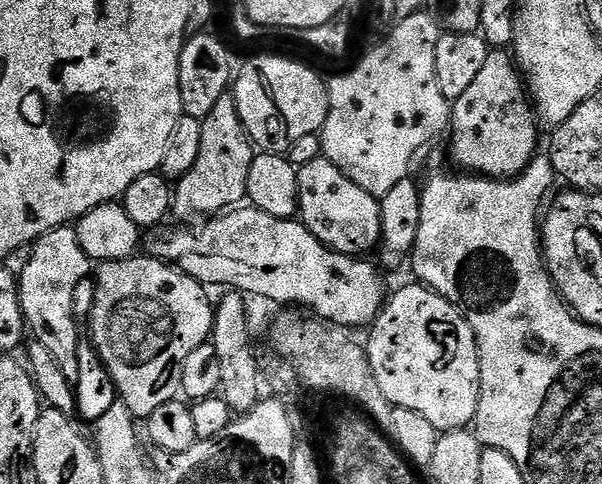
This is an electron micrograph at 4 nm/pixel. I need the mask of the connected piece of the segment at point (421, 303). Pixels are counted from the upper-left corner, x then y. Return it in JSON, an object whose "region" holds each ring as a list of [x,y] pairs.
{"region":[[[411,282],[383,303],[369,332],[370,341],[364,344],[367,358],[376,383],[390,406],[412,410],[428,418],[439,433],[456,432],[473,425],[480,390],[478,342],[466,319],[444,297],[424,284]]]}

